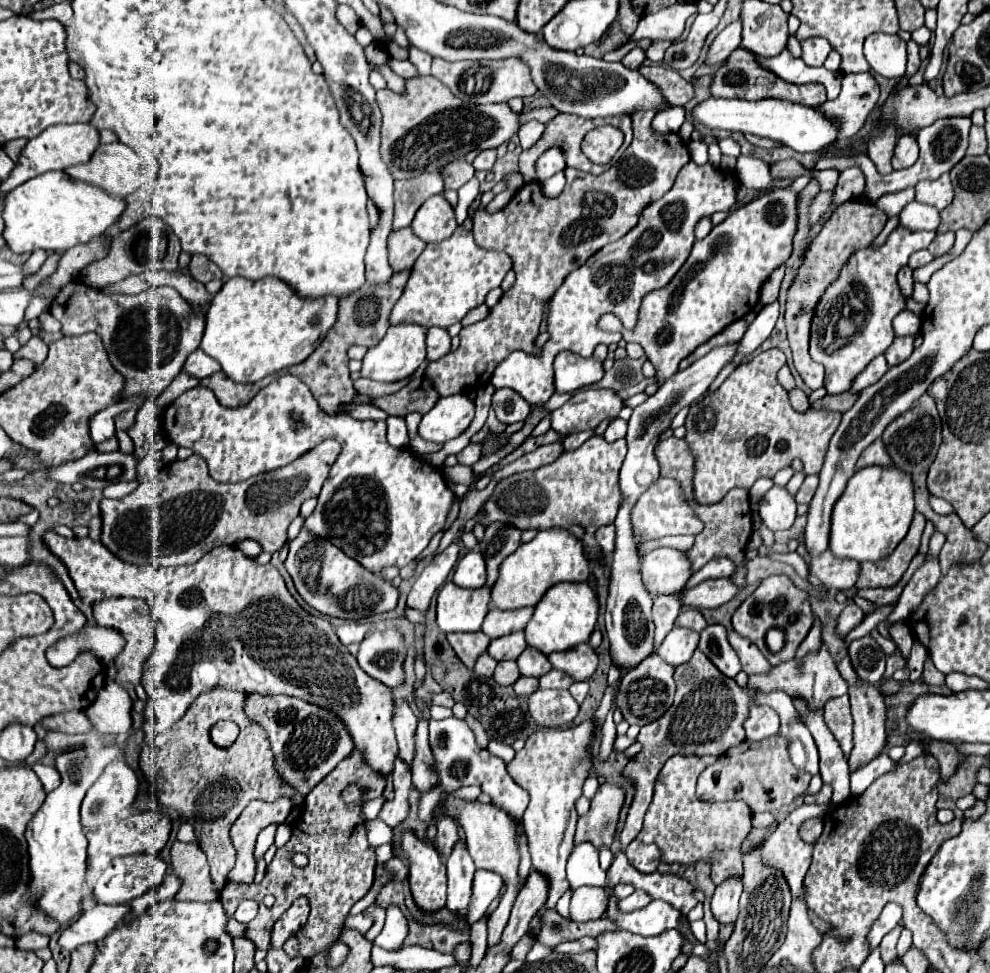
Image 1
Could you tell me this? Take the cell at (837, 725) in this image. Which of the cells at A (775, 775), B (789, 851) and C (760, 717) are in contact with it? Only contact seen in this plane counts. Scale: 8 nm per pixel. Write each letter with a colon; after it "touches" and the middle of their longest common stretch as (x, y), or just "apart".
A: apart
B: apart
C: apart

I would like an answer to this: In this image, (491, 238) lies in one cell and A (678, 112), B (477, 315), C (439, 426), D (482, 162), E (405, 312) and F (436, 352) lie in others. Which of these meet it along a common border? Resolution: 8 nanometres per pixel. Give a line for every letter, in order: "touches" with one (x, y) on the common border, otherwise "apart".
A: touches (659, 131)
B: touches (478, 321)
C: touches (454, 394)
D: apart
E: touches (492, 249)
F: touches (440, 358)

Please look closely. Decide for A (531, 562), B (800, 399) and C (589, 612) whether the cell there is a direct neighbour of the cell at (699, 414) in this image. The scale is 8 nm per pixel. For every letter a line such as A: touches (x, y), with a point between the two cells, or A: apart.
A: apart
B: touches (794, 408)
C: apart

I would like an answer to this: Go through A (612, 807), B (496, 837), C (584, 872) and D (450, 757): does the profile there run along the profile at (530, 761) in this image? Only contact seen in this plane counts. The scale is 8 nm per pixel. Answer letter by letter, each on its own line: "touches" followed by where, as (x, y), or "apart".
A: touches (575, 830)
B: touches (523, 827)
C: touches (565, 868)
D: touches (520, 787)

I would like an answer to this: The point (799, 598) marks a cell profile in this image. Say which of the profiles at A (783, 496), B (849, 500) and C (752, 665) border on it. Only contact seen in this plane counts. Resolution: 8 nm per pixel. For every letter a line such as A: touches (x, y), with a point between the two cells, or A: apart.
A: apart
B: apart
C: touches (754, 645)

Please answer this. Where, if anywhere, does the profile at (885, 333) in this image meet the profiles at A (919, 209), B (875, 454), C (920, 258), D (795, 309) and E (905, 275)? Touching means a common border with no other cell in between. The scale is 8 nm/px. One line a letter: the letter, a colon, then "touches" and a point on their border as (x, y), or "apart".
A: touches (916, 229)
B: apart
C: touches (915, 251)
D: touches (814, 312)
E: touches (898, 284)

